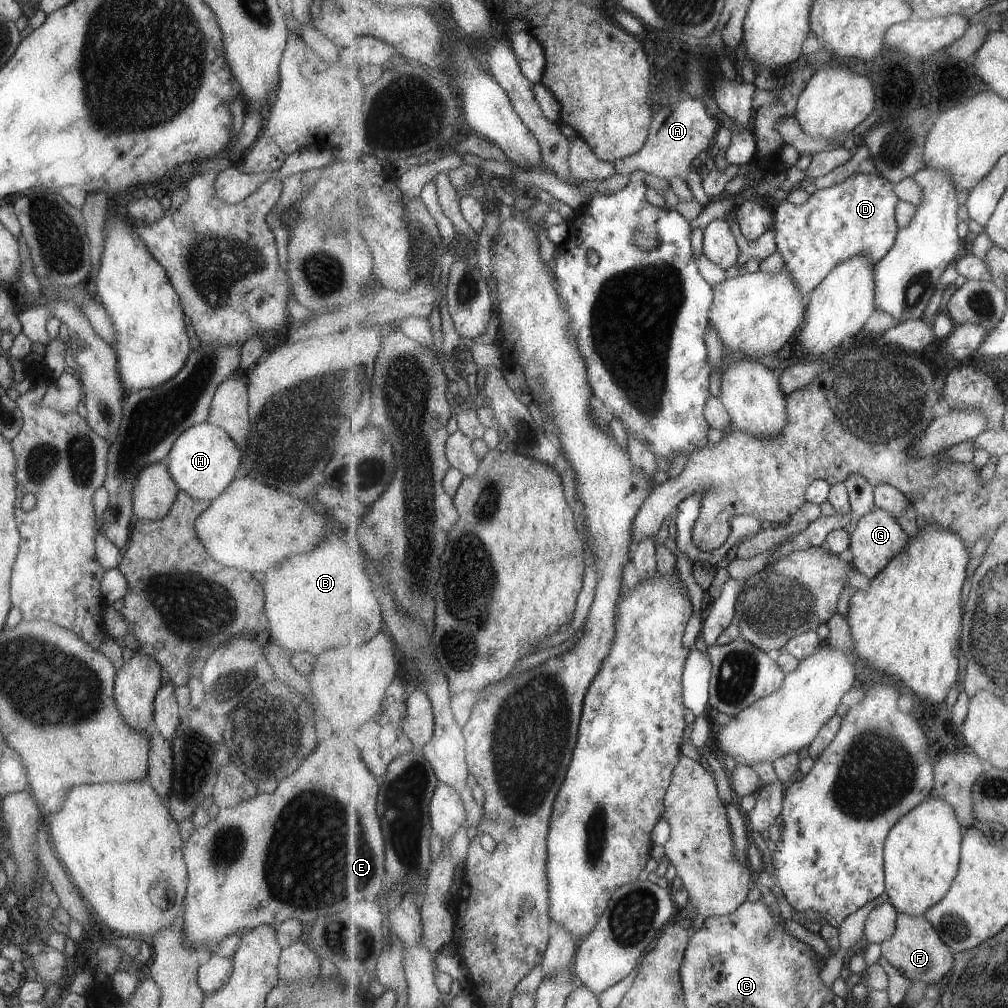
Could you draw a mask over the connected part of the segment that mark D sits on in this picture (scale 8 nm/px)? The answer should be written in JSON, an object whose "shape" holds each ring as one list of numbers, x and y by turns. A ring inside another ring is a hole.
{"shape":[[857,173,838,185,816,191,803,205,780,202,775,212,778,250,784,254,787,268,799,280,803,292,810,297,815,288,842,262,856,255,868,255,876,262,882,261,897,244,901,227,897,215,898,204,902,199,895,192,895,184,888,178,875,173]]}

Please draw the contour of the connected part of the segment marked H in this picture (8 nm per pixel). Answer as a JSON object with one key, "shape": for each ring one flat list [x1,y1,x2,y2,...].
{"shape":[[202,422,180,434,165,463,179,490,191,498,212,502,221,496,239,475,242,462,242,452,226,430,210,422]]}

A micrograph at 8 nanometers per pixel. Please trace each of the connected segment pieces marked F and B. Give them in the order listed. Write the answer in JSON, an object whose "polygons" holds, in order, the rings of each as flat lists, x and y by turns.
{"polygons":[[[900,912,899,914,899,920,897,923,897,932,894,934,891,938,888,938,884,943,881,944,883,947,883,956,886,957,886,959,896,968,902,976,907,977,911,981,920,981,920,982,926,982,928,985,936,984,938,982,942,982,942,978,948,974,948,972,953,973,953,969,955,968,955,956,956,954,947,946,946,943,944,943,944,940,940,937,940,934,938,931,936,931,936,928,932,925,932,922,927,918,926,915,910,915,907,913]],[[341,530,329,535,322,544,316,546,316,550,308,554,296,554,266,572,263,592,269,627,267,636,290,655,308,652,317,658,338,646,366,645,386,630,383,604,371,580,371,563,367,551,358,540,346,542,336,534,341,534]]]}

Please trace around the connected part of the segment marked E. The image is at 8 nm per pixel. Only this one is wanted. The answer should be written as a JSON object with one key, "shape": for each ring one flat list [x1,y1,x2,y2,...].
{"shape":[[329,728,322,729,321,736,322,738,319,738,317,742,316,750,304,760,304,764,296,772,286,776,272,793,258,792,253,798,245,799,234,807,220,807,216,818,209,818,209,822,205,826,196,827,190,840,183,843,182,853,187,865,188,883,185,895,185,912,181,925,183,926,183,942,192,949,218,945,223,939,234,934,246,935,259,925,274,928,289,919,295,919,302,926,308,928,312,924,312,920,340,913,350,904,358,905,367,899,384,899,389,888,389,877,387,873,387,839,384,824,380,818,382,805,379,797,383,786,363,758,363,751,360,749,360,743,356,736,336,733]]}

